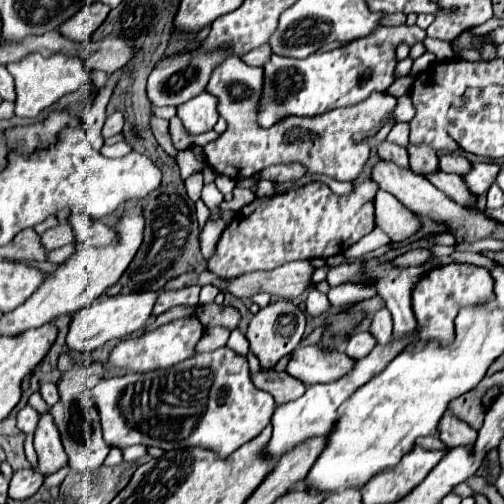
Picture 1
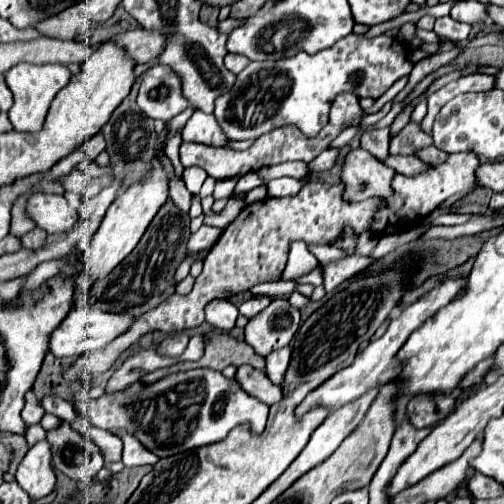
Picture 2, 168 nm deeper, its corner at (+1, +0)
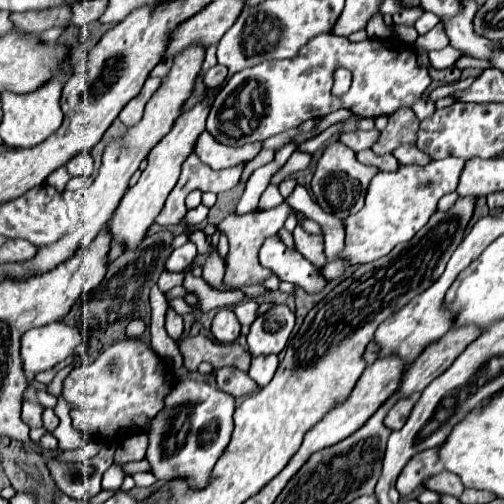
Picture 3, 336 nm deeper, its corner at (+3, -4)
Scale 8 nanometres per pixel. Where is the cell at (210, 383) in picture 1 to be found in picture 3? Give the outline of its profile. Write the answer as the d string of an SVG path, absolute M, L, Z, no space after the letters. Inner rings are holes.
M176 381L170 395L164 399L162 411L150 419L146 459L156 479L168 481L174 477L186 477L192 487L204 487L214 463L230 441L234 411L236 401L232 395L224 395L224 391L214 389L204 381Z

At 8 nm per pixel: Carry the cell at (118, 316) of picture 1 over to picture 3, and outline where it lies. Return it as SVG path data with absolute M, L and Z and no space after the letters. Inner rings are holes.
M62 321L30 329L22 335L24 371L40 373L52 369L56 363L74 355L84 343L86 335L78 327L64 325Z

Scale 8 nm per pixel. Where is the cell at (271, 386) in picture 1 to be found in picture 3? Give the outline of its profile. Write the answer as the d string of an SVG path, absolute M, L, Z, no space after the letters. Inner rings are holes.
M222 367L216 371L216 383L218 387L232 395L232 397L246 397L246 395L252 395L254 391L258 391L258 383L254 383L248 373L244 371L238 371L234 367Z

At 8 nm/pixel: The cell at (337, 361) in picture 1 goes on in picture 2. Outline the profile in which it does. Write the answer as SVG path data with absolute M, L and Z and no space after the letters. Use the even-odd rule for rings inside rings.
M282 347L280 351L272 351L272 355L266 357L266 377L280 385L284 379L284 371L288 369L288 359L290 359L290 347Z

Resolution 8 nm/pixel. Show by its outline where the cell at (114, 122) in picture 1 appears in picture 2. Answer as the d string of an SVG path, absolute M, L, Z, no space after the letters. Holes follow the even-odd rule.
M98 133L98 135L94 135L92 139L88 139L86 143L82 143L80 149L86 153L86 157L88 157L90 161L94 161L94 159L104 151L104 147L106 147L104 137L102 137L102 133Z

